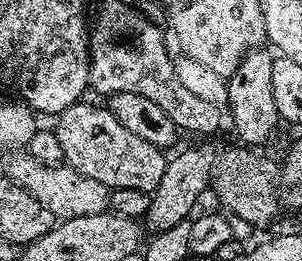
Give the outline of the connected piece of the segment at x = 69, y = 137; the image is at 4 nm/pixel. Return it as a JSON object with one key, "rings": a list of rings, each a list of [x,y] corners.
{"rings":[[[88,101],[77,102],[55,118],[55,129],[59,136],[59,148],[63,148],[63,159],[71,168],[75,168],[83,176],[91,176],[91,180],[99,180],[99,184],[108,186],[110,191],[123,188],[135,188],[152,192],[157,189],[159,180],[163,180],[163,172],[167,161],[166,155],[155,144],[147,144],[147,140],[139,140],[132,132],[127,132],[115,116],[104,106],[88,106]]]}

